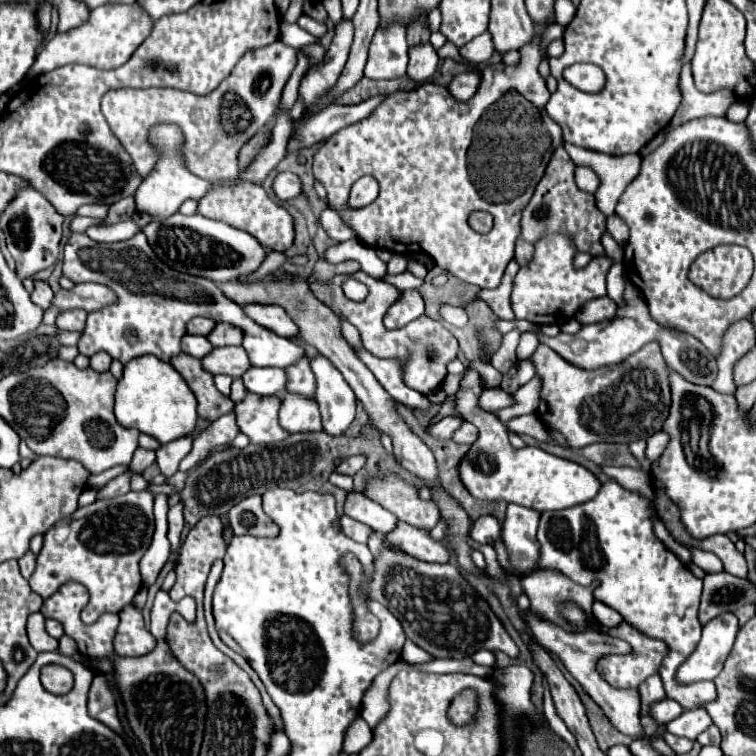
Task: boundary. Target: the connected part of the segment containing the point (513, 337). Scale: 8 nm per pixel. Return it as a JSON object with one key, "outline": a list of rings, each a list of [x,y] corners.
{"outline":[[[516,329],[516,331],[510,331],[508,335],[504,335],[504,339],[502,339],[502,345],[500,345],[500,349],[494,353],[494,357],[492,357],[492,365],[504,375],[504,373],[508,373],[508,369],[514,365],[514,361],[516,361],[516,347],[518,347],[518,339],[520,339],[520,331]]]}

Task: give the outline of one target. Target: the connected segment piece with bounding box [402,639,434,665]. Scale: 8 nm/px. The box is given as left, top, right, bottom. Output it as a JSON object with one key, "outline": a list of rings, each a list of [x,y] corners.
{"outline":[[[408,639],[406,645],[404,645],[404,651],[402,651],[402,659],[404,659],[406,663],[410,663],[410,665],[422,665],[422,663],[432,661],[434,657],[426,655],[426,651],[424,651],[422,647],[418,647],[414,641]]]}

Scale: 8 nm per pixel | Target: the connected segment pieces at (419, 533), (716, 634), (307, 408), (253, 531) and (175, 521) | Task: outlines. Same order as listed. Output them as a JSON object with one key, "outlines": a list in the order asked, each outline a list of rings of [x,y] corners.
{"outlines":[[[[398,523],[398,529],[386,535],[386,541],[394,543],[396,547],[402,547],[410,557],[416,557],[420,561],[428,563],[448,563],[450,549],[442,541],[434,541],[430,537],[428,529],[412,527],[408,523]]],[[[734,613],[718,615],[716,619],[706,623],[698,647],[678,669],[678,681],[692,683],[714,679],[722,671],[722,663],[732,651],[738,629],[740,627]]],[[[288,393],[282,399],[280,407],[280,425],[288,433],[306,433],[306,431],[320,431],[320,409],[312,397]]],[[[252,495],[236,503],[228,511],[228,521],[234,527],[236,535],[254,535],[254,537],[276,537],[278,525],[262,511],[262,497]]],[[[176,503],[170,507],[168,511],[168,523],[170,523],[170,531],[168,531],[168,539],[172,543],[172,551],[178,547],[178,541],[180,541],[180,533],[184,529],[184,515],[182,515],[182,509],[184,509],[184,503]]]]}

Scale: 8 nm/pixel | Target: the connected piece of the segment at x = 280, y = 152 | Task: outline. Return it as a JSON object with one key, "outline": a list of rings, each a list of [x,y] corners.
{"outline":[[[280,113],[276,127],[272,131],[272,141],[268,147],[264,147],[264,151],[254,159],[254,165],[248,165],[252,169],[246,169],[242,173],[238,173],[238,179],[248,181],[248,183],[262,183],[268,173],[272,169],[276,169],[276,165],[286,157],[286,143],[288,143],[288,135],[292,129],[292,121],[288,113]]]}

